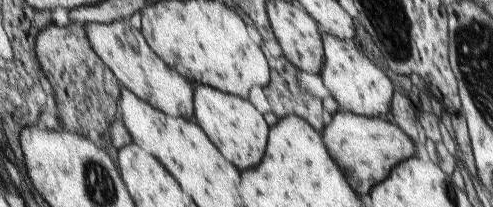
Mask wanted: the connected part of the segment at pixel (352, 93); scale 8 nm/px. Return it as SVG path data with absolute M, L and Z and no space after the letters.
M325 33L324 66L320 75L323 84L337 101L339 111L349 111L367 118L375 118L389 112L393 96L391 80L355 48L353 40L340 39Z

